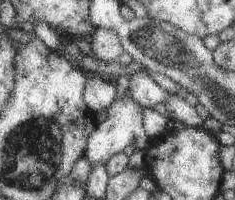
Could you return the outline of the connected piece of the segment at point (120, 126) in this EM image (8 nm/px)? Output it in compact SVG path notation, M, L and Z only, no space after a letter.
M128 92L120 97L109 109L109 116L101 122L88 143L88 152L85 157L92 166L100 163L109 163L117 153L125 151L129 145L135 145L136 150L148 150L152 146L153 138L145 129L145 108L141 102Z

